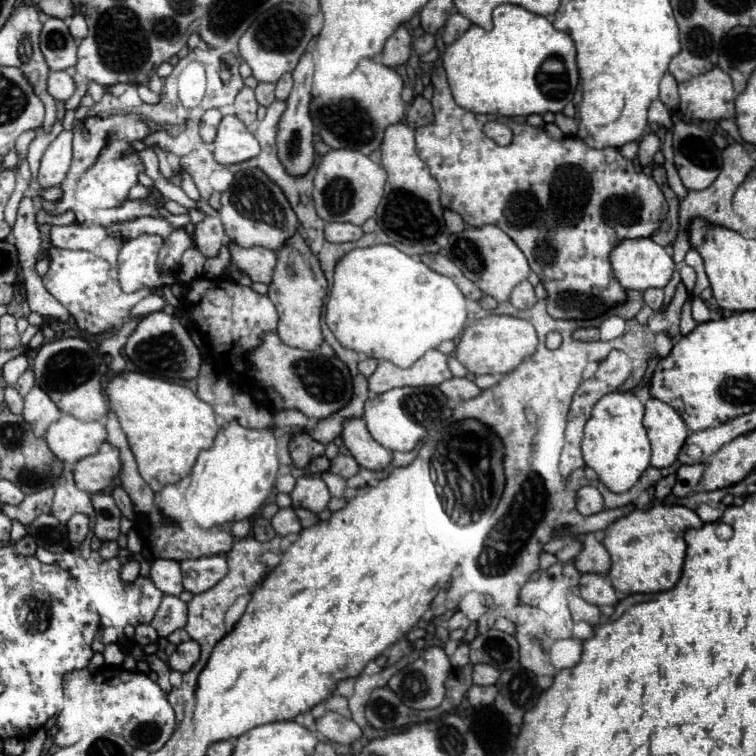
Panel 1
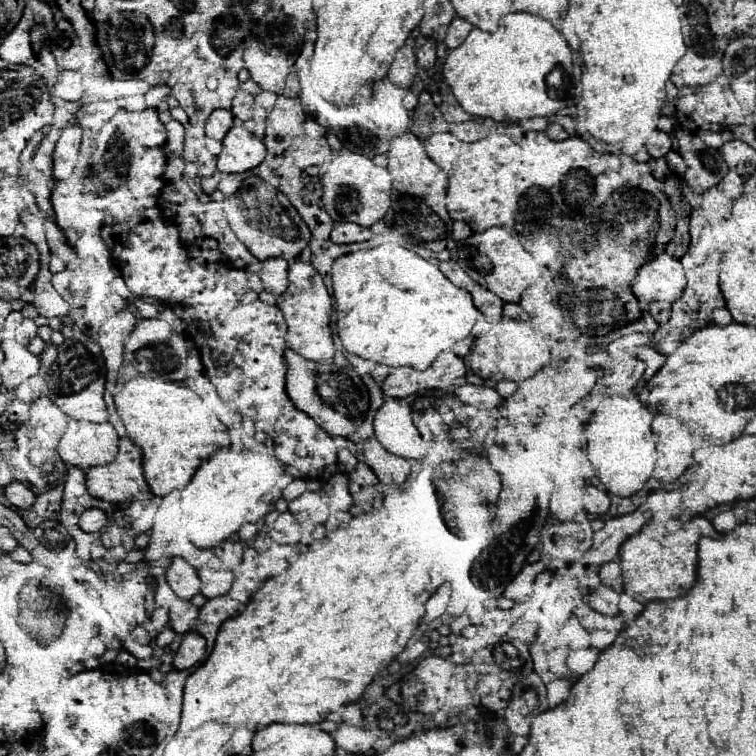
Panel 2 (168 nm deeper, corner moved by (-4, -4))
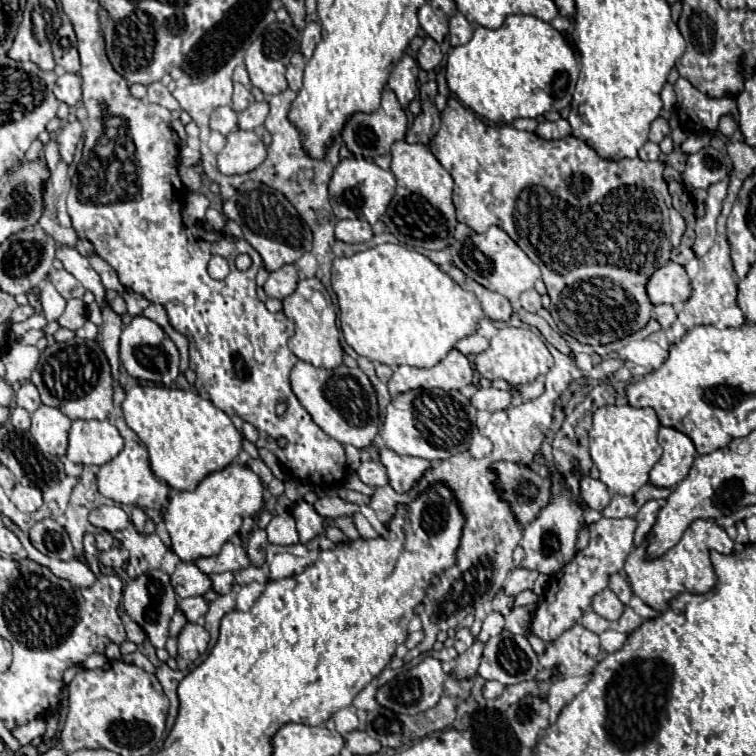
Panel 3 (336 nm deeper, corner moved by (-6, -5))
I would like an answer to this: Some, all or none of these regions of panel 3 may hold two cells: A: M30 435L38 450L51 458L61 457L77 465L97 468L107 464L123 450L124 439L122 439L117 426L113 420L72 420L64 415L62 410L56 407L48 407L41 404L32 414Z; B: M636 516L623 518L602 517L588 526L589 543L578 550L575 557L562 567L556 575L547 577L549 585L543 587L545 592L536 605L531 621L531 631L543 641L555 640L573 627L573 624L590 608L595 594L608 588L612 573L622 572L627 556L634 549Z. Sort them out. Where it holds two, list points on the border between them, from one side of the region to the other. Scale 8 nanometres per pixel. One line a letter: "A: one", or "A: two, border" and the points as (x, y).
A: two, border (72, 420), (67, 431), (64, 457)
B: one

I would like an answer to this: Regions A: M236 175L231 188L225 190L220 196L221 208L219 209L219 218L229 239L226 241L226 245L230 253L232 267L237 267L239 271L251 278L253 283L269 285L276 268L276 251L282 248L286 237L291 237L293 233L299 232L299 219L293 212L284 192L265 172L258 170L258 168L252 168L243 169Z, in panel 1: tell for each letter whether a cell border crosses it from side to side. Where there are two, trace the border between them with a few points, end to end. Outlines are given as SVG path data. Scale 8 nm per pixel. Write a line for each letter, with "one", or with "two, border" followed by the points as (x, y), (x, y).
A: two, border (229, 240), (234, 240), (245, 247), (260, 245), (275, 251)

